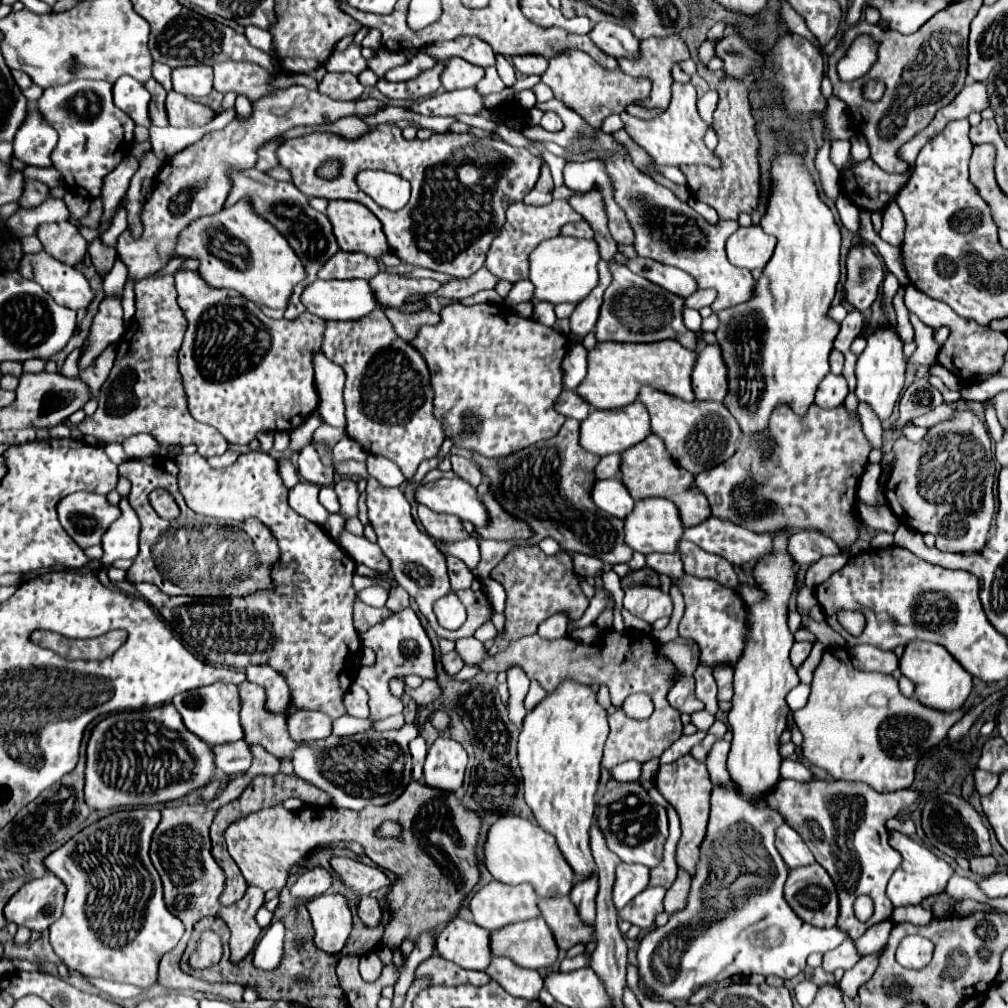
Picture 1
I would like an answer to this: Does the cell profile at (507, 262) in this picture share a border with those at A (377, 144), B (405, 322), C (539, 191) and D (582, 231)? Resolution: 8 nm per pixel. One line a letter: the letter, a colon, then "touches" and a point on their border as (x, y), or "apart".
A: touches (500, 230)
B: apart
C: touches (536, 205)
D: touches (567, 223)

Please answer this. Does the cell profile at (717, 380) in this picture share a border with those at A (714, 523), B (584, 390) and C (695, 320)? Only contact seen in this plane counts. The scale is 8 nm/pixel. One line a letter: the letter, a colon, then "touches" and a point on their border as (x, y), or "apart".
A: apart
B: touches (691, 375)
C: apart

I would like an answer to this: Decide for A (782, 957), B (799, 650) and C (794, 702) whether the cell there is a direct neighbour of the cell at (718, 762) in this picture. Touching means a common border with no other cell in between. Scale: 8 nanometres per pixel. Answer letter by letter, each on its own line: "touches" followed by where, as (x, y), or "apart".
A: touches (724, 785)
B: apart
C: apart

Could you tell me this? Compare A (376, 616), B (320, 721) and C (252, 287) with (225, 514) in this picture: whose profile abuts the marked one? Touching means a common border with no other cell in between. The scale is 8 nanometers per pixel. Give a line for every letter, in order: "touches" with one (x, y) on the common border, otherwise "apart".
A: touches (352, 616)
B: touches (318, 711)
C: apart

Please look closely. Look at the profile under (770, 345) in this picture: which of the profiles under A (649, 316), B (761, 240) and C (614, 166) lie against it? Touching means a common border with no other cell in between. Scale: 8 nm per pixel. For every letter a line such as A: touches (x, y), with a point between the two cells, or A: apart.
A: apart
B: touches (775, 243)
C: touches (741, 303)

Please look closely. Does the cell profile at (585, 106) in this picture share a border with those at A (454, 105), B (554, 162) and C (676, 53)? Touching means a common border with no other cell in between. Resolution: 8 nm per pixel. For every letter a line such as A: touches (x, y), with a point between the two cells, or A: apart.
A: apart
B: apart
C: touches (638, 76)

